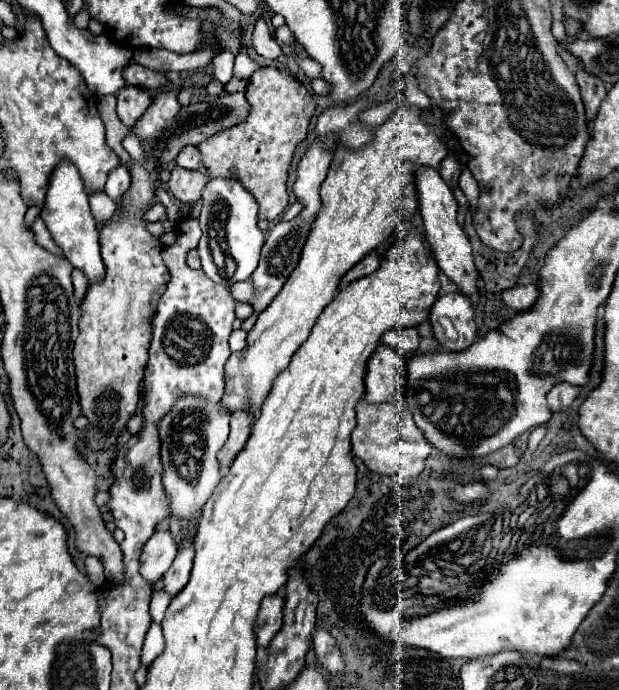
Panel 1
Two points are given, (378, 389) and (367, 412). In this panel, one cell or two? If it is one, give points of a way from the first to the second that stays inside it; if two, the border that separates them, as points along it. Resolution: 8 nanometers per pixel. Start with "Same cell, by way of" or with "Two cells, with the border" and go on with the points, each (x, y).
Two cells, with the border (363, 397), (366, 400), (373, 402), (374, 404), (393, 402), (397, 405), (404, 406)

